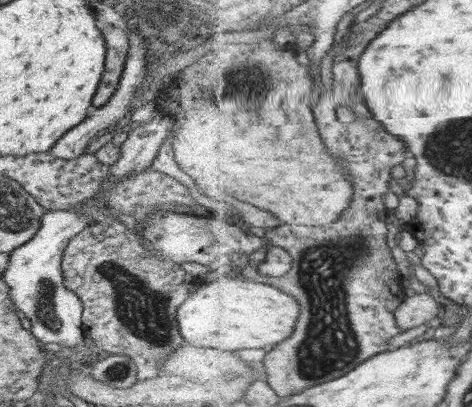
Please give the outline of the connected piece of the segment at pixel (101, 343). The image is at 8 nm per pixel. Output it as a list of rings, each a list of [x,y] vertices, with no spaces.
[[[104,216],[90,222],[69,239],[60,261],[63,287],[75,294],[82,307],[80,322],[85,337],[105,352],[131,357],[138,370],[135,377],[138,381],[157,376],[159,361],[183,344],[175,324],[175,310],[191,294],[187,288],[199,284],[199,278],[191,278],[187,272],[183,274],[183,270],[177,268],[179,264],[161,261],[141,245],[136,225],[147,217],[135,216],[135,220],[131,220],[131,216],[118,216],[118,219]]]

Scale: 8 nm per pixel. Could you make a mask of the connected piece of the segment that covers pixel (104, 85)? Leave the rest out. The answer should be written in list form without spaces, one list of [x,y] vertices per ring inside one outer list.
[[[107,25],[99,32],[105,43],[105,60],[99,84],[90,102],[96,107],[102,107],[117,88],[129,48],[127,32],[121,25]]]

